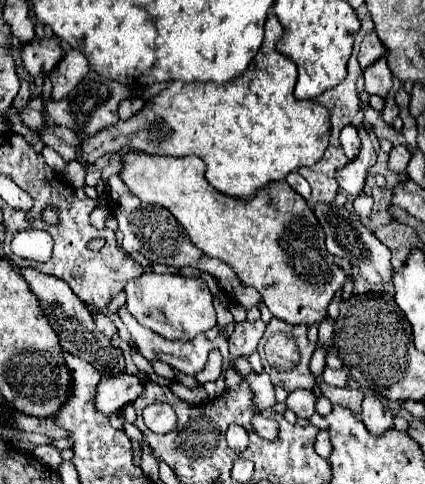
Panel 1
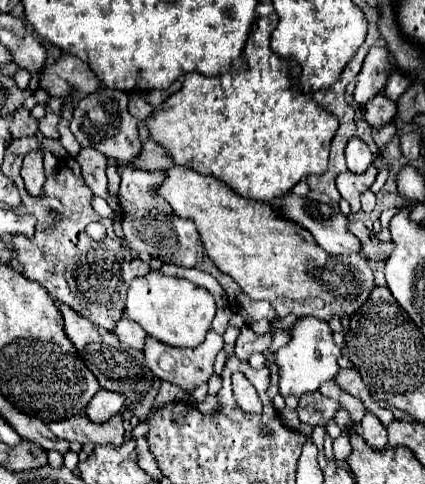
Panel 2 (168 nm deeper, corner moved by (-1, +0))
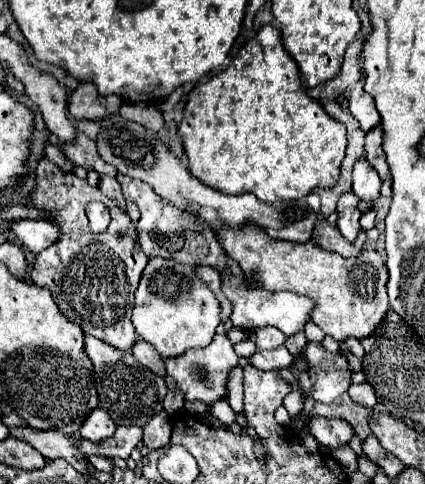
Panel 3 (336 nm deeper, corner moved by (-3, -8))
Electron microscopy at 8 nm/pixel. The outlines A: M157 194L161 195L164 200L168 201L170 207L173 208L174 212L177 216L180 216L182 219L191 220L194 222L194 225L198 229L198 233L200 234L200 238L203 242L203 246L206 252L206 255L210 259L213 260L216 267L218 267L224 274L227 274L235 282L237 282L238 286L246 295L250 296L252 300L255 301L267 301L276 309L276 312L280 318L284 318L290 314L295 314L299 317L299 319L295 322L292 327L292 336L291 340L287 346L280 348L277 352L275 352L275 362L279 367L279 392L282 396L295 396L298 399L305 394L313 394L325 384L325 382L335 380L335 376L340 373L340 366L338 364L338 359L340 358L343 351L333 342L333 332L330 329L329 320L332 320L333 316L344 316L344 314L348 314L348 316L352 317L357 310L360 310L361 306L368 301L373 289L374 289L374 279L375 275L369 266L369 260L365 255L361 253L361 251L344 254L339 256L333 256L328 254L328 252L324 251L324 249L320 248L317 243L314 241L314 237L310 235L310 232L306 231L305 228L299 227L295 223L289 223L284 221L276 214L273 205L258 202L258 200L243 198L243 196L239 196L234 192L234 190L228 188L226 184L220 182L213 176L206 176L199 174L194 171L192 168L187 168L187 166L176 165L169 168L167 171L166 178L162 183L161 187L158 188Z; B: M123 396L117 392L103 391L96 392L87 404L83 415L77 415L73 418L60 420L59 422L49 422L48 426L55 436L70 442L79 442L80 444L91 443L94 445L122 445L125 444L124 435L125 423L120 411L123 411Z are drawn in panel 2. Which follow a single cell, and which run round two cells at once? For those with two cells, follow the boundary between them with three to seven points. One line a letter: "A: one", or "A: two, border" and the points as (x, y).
A: two, border (299, 318), (313, 316), (324, 319), (327, 322)
B: two, border (119, 413), (115, 413), (102, 423), (91, 421), (83, 414)

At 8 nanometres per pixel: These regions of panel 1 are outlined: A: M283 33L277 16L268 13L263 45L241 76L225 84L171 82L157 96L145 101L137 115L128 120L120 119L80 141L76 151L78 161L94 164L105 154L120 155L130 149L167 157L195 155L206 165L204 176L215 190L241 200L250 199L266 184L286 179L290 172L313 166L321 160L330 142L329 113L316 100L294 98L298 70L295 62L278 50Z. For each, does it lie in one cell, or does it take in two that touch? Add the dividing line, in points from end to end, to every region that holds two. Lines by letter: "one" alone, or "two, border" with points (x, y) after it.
A: one

